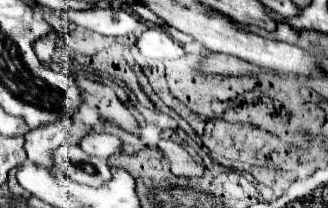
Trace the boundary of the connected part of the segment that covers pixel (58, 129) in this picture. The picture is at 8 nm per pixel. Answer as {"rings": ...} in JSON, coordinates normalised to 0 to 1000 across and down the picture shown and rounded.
{"rings":[[[177,582],[177,601],[134,601],[128,620],[110,620],[110,630],[98,620],[79,639],[73,716],[85,736],[85,764],[104,793],[146,813],[171,861],[189,861],[195,841],[177,822],[159,755],[165,755],[165,716],[177,716],[189,668],[207,649],[207,611],[213,591]]]}

